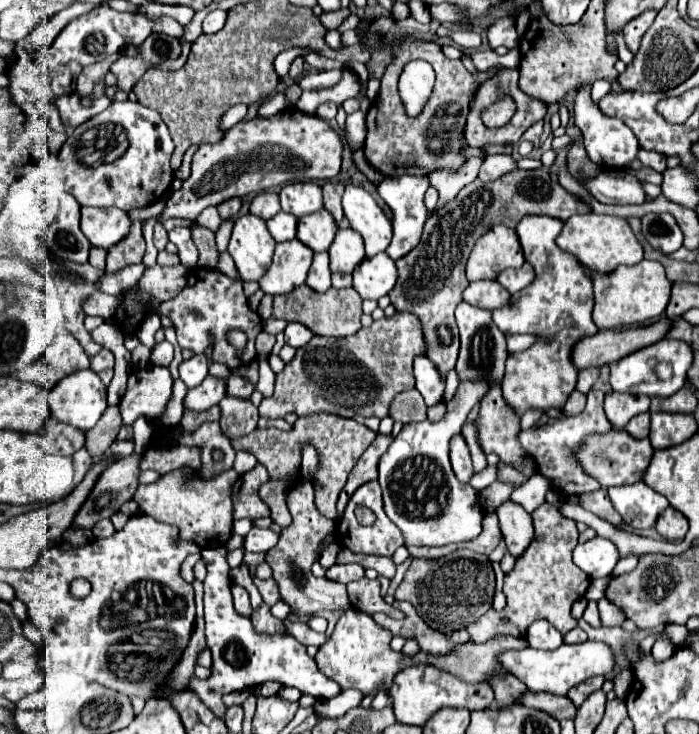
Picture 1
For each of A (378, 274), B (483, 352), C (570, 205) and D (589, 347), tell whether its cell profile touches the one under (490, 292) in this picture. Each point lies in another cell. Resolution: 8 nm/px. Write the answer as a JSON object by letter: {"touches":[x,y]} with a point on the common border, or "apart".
{"A":"apart","B":{"touches":[475,306]},"C":{"touches":[463,291]},"D":"apart"}

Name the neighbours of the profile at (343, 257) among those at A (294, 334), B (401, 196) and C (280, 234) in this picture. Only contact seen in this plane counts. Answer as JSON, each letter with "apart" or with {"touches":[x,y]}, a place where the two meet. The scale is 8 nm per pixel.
{"A":"apart","B":"apart","C":"apart"}

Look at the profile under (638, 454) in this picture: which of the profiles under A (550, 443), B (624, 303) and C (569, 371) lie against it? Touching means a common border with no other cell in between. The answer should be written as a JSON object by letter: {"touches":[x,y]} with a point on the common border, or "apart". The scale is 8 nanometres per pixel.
{"A":{"touches":[582,465]},"B":"apart","C":"apart"}

